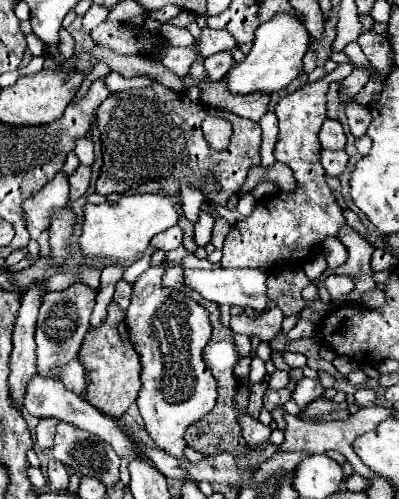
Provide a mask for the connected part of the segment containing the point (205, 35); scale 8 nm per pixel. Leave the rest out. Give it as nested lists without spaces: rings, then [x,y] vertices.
[[[202,29],[198,45],[200,45],[202,59],[206,59],[216,51],[232,51],[236,47],[236,39],[222,29]]]

